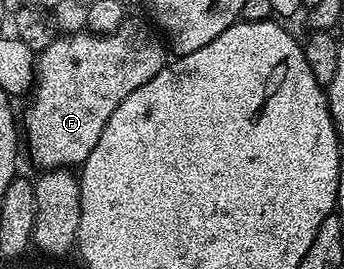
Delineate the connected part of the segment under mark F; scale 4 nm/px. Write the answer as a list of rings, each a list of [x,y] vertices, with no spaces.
[[[123,22],[115,32],[99,34],[89,30],[74,32],[71,36],[55,35],[52,46],[37,53],[37,73],[34,78],[30,101],[26,104],[26,113],[21,113],[20,128],[24,133],[24,144],[30,147],[30,156],[38,170],[51,168],[73,169],[81,166],[92,154],[96,142],[100,142],[100,134],[104,134],[104,126],[108,126],[108,118],[116,114],[116,106],[132,94],[132,90],[140,90],[144,82],[156,78],[160,70],[168,63],[167,45],[163,37],[149,23],[130,24]]]

